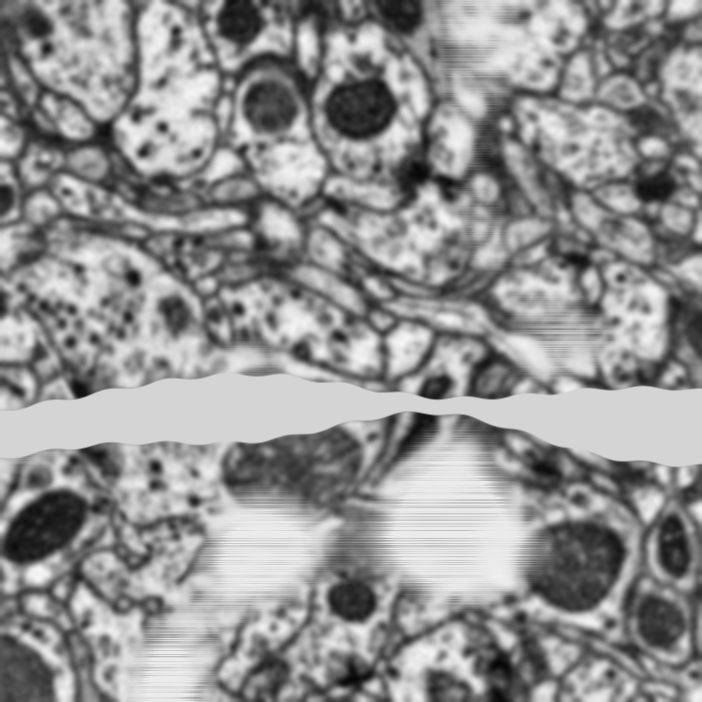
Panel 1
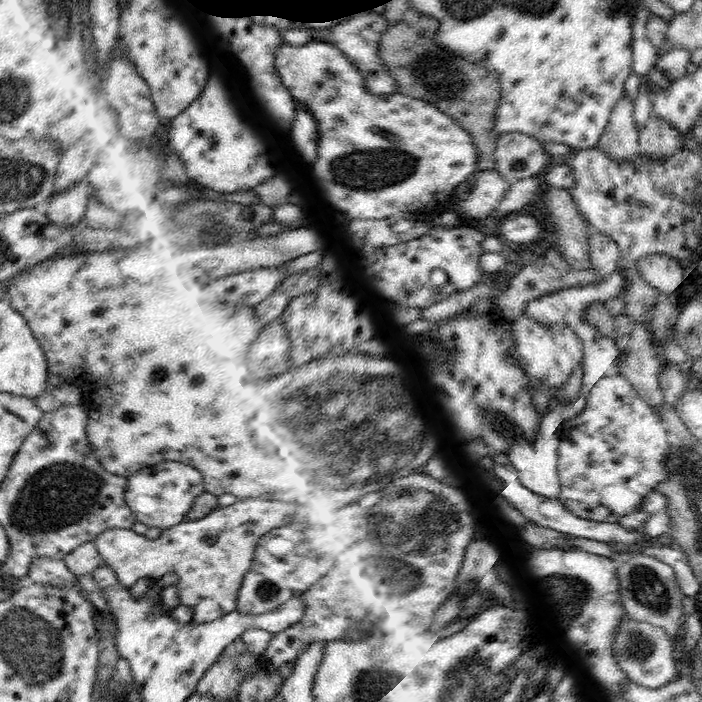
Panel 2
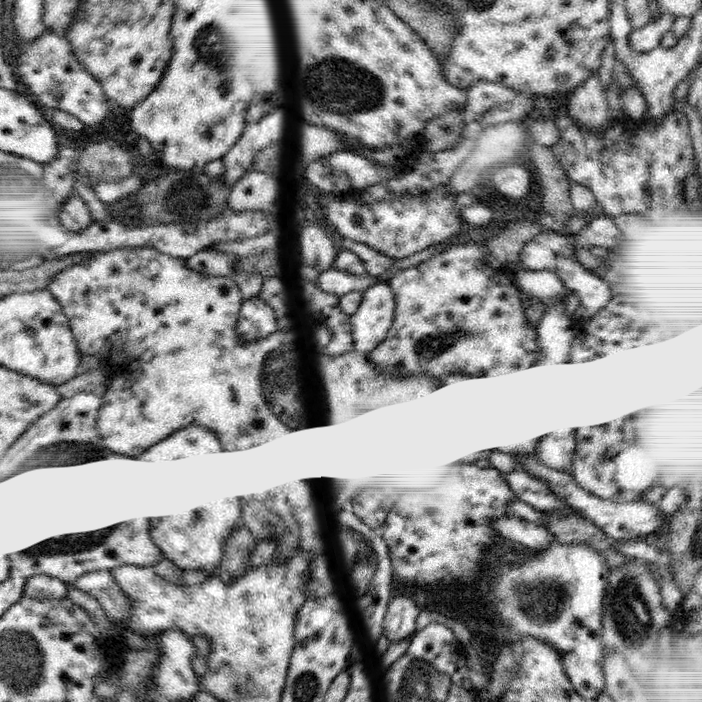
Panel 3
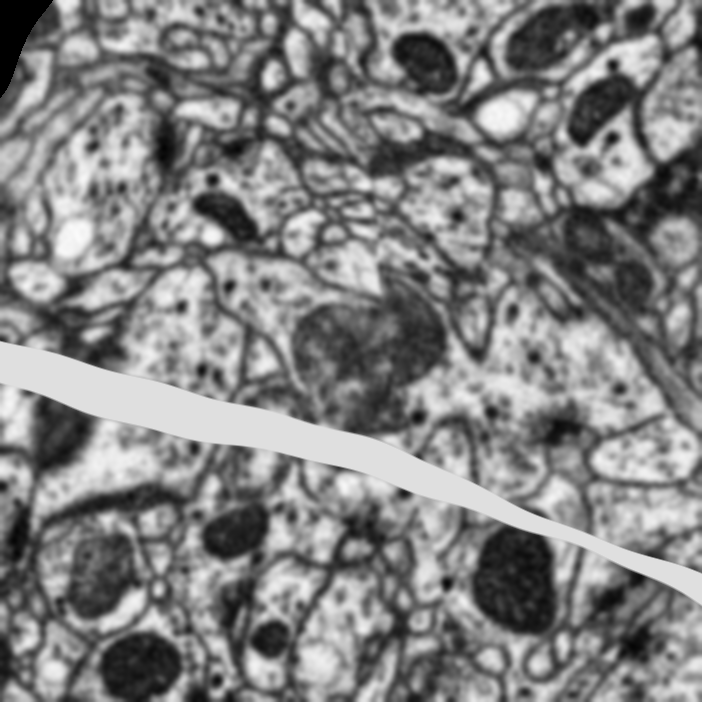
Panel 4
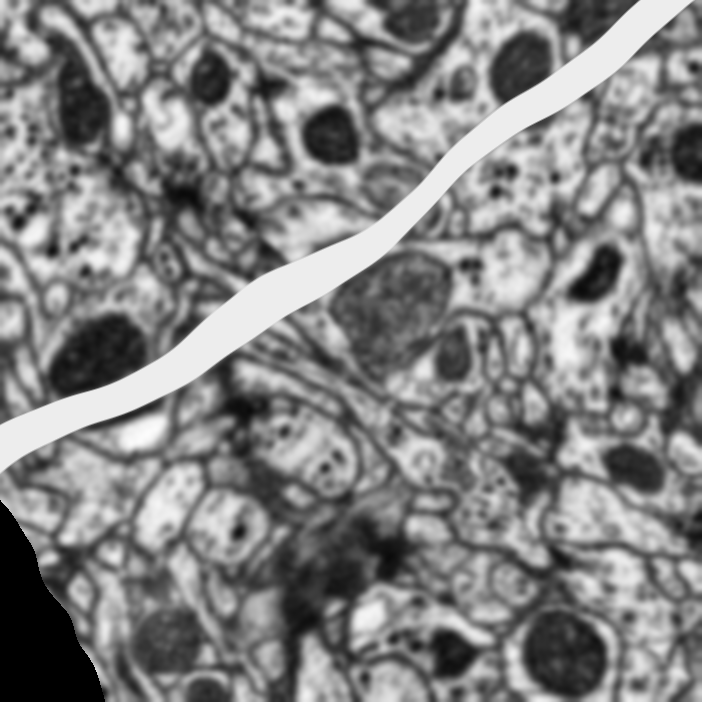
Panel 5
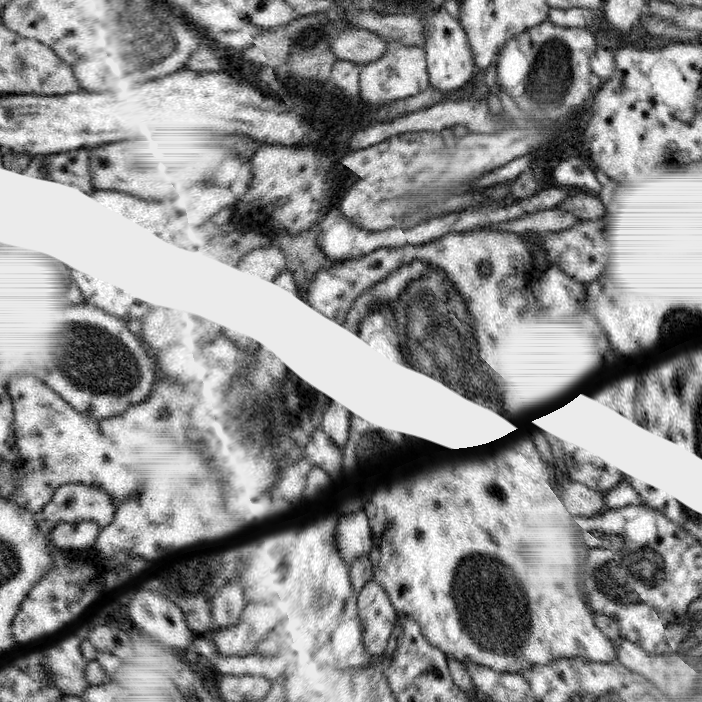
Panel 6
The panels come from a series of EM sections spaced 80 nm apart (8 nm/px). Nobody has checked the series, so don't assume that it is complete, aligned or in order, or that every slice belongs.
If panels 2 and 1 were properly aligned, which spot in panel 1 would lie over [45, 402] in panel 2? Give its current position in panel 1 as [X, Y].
[43, 373]

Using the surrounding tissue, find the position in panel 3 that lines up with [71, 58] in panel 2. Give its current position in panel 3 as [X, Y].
[0, 60]

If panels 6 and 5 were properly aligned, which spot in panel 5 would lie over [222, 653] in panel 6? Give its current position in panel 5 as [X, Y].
[665, 397]

